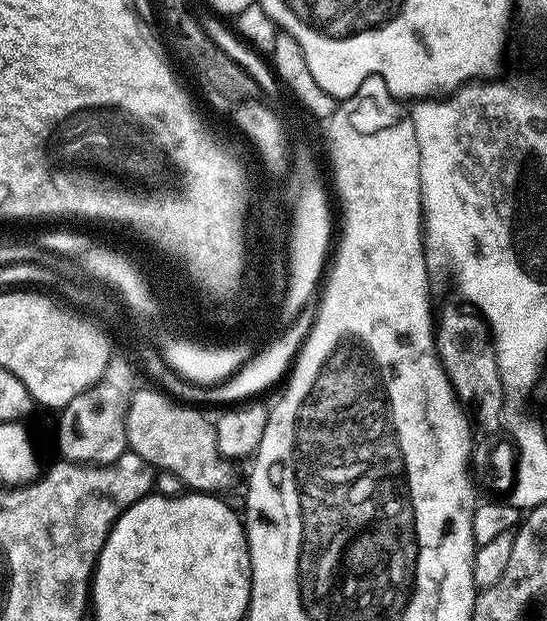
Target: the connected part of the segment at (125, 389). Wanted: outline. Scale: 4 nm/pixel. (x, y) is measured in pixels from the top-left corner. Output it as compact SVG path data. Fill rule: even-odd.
M113 358L108 361L104 377L97 384L59 409L60 421L56 424L56 448L70 464L99 466L114 462L128 448L128 435L124 426L124 414L134 391L133 365Z

